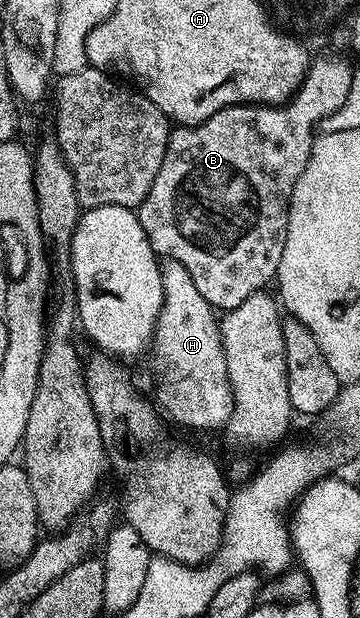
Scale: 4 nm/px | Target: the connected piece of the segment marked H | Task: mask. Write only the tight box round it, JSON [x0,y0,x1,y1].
[150,260,232,430]

